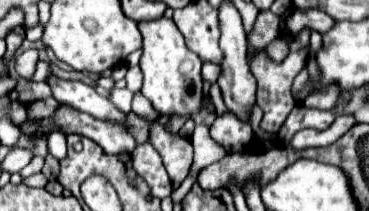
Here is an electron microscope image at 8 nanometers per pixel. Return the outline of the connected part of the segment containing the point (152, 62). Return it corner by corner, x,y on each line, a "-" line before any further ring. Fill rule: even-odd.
157,18
139,22
143,36
141,46
141,72
143,72
143,96
149,98
153,108
161,114
195,114
203,106
203,82
201,82
201,60
195,56
183,40
183,34
175,28
171,18

